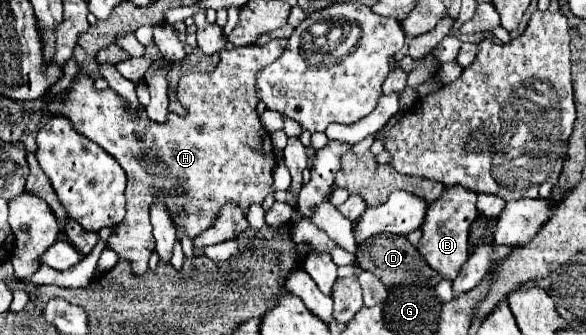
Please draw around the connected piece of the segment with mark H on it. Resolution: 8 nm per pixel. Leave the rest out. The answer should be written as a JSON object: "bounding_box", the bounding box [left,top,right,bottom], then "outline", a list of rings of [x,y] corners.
{"bounding_box":[44,38,286,274],"outline":[[[278,38],[270,40],[264,46],[234,48],[232,52],[222,50],[220,62],[214,72],[204,74],[193,72],[180,78],[178,100],[182,102],[182,106],[186,106],[188,114],[178,116],[170,112],[164,124],[152,122],[150,126],[150,120],[144,114],[140,114],[140,118],[136,118],[136,114],[128,114],[126,110],[128,106],[120,102],[120,96],[112,88],[96,90],[94,80],[84,72],[74,78],[74,86],[68,90],[64,98],[58,98],[56,94],[44,98],[44,104],[52,114],[68,118],[82,136],[100,144],[100,148],[112,154],[124,168],[128,176],[128,186],[126,186],[128,208],[124,222],[118,224],[112,236],[108,238],[108,248],[112,248],[120,256],[120,260],[130,260],[132,270],[136,274],[144,274],[148,270],[148,258],[154,252],[154,236],[148,210],[156,194],[160,194],[160,198],[168,202],[168,208],[176,218],[176,224],[182,224],[188,236],[194,238],[214,222],[224,202],[236,202],[238,206],[242,206],[244,212],[248,212],[248,206],[264,202],[264,198],[272,192],[272,170],[276,166],[276,160],[274,160],[274,148],[270,148],[272,146],[270,136],[266,134],[266,130],[258,120],[256,82],[258,82],[258,72],[270,62],[274,62],[282,54],[284,46],[286,38]]]}

